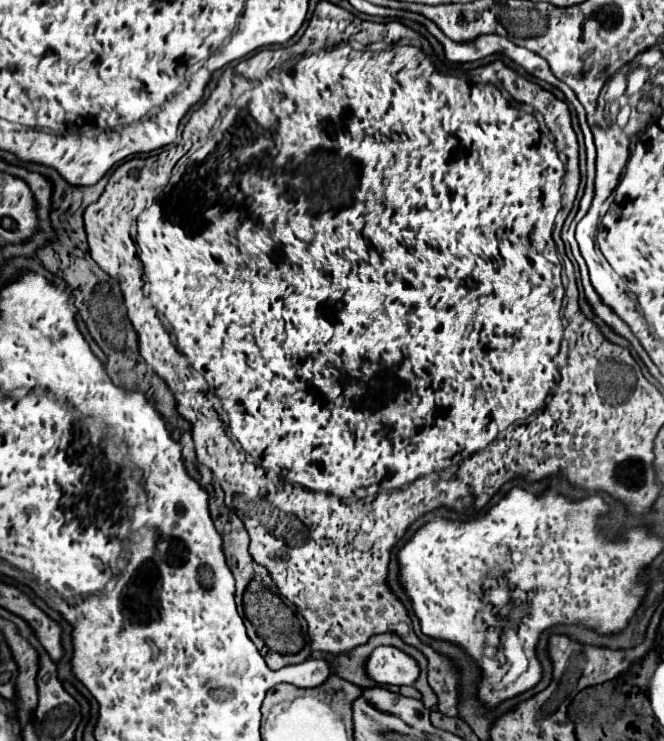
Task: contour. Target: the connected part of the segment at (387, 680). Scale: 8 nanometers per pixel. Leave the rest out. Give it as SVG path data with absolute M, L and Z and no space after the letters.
M376 647L366 659L364 673L376 685L412 685L420 673L418 663L396 647Z

